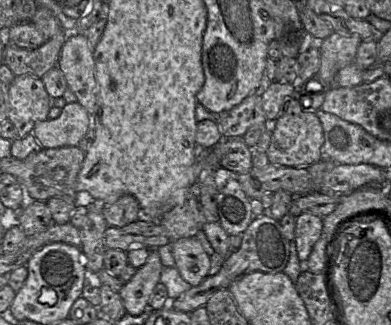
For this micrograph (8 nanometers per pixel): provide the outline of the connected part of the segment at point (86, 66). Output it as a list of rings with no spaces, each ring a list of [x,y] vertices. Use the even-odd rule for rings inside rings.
[[[69,33],[56,65],[64,74],[67,86],[89,115],[95,112],[98,84],[93,49],[83,34]]]

